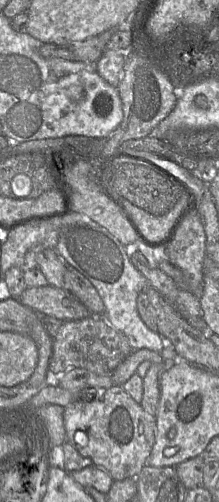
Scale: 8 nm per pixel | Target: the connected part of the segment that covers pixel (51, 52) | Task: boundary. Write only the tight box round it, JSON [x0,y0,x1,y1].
[39,30,114,63]

